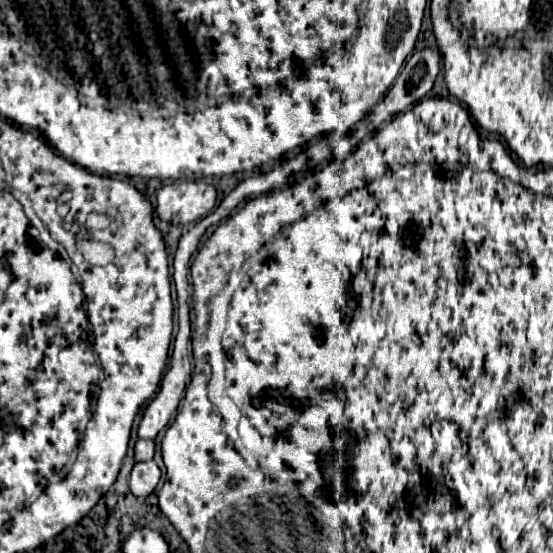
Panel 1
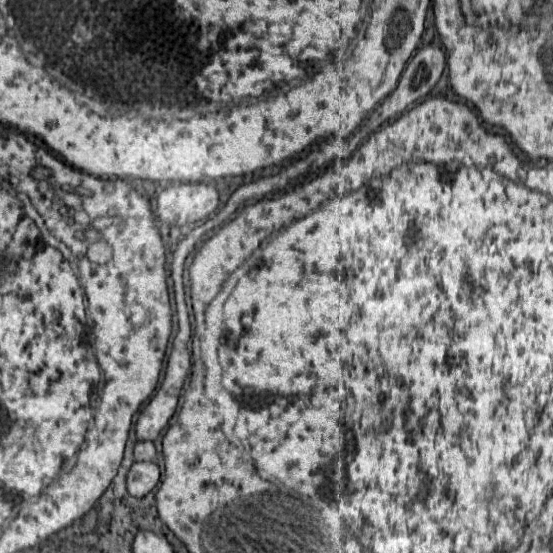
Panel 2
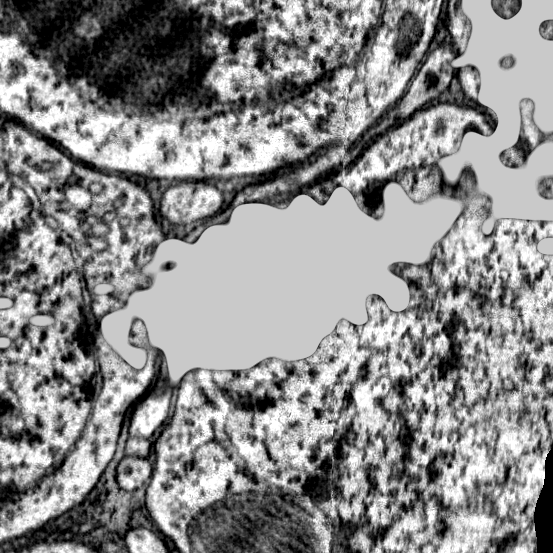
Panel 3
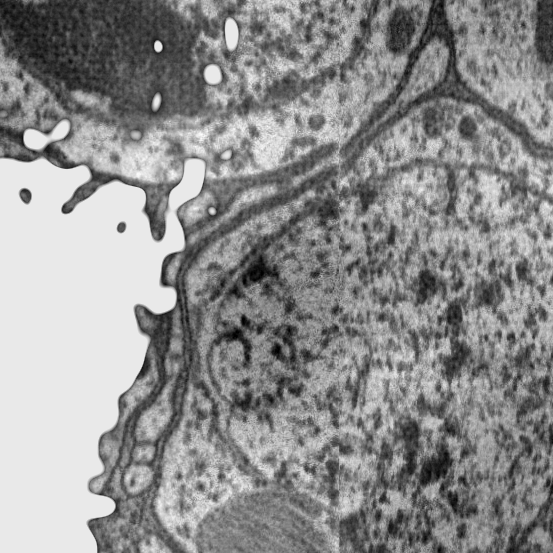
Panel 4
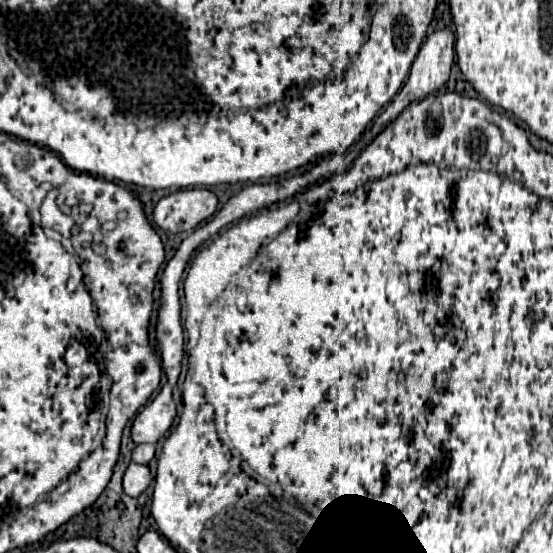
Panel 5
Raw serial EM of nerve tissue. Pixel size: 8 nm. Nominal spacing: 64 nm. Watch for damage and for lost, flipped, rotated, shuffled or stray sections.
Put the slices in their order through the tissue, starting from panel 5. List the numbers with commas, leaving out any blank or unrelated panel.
5, 4, 3, 2, 1

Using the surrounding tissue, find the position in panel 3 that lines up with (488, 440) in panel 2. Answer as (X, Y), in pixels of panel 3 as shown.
(482, 448)

